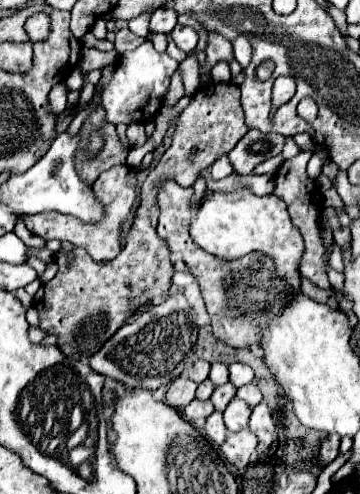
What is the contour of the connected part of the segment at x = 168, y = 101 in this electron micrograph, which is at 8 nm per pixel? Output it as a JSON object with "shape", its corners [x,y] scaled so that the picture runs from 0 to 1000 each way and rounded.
{"shape":[[[486,146],[481,158],[475,158],[475,178],[469,178],[469,190],[458,198],[458,215],[481,215],[503,194],[514,190],[514,174],[508,174],[508,162],[503,162],[503,146]]]}

